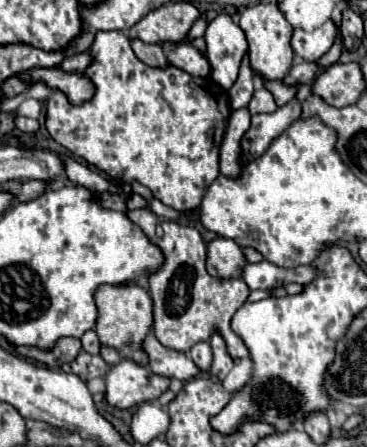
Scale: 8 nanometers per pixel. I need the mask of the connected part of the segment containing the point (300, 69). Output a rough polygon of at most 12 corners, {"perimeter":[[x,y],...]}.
{"perimeter":[[297,62],[285,78],[287,84],[305,84],[323,68],[315,62]]}

